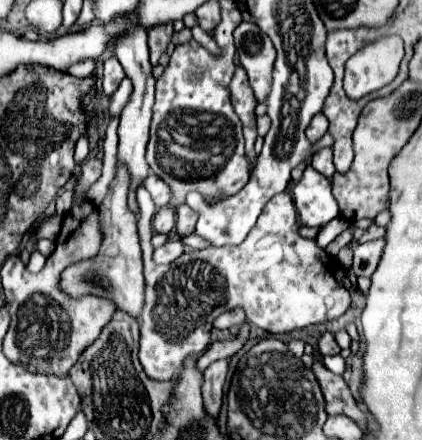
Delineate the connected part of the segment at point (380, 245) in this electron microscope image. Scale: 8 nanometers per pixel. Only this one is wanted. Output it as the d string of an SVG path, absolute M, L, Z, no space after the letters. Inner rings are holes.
M376 239L376 241L368 241L362 243L354 249L354 263L352 263L352 271L356 275L364 275L370 277L380 261L384 249L384 239Z

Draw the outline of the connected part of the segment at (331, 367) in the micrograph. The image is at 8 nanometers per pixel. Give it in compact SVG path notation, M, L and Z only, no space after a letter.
M332 355L332 357L324 357L324 365L326 365L326 369L328 371L332 371L334 375L344 375L344 371L346 371L346 363L344 363L344 359L340 357L340 355Z

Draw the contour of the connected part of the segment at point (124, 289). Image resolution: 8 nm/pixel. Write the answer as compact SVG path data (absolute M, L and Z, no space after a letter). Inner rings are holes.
M118 165L118 175L110 185L106 199L98 205L100 225L104 231L102 247L96 257L82 259L78 263L70 263L60 273L60 291L72 299L80 299L84 295L96 295L100 299L112 299L116 309L128 313L134 319L140 319L140 311L144 307L144 275L142 275L142 249L136 227L136 217L130 213L126 197L128 197L128 171Z

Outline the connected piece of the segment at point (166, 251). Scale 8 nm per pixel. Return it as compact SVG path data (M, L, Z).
M168 241L162 247L154 249L154 263L158 263L158 265L172 263L172 261L176 261L182 255L182 251L184 251L182 241Z

